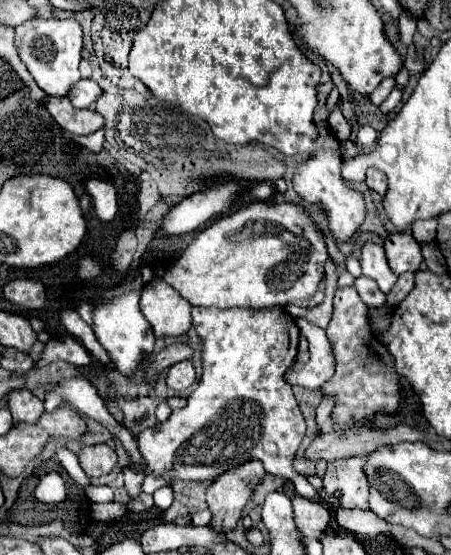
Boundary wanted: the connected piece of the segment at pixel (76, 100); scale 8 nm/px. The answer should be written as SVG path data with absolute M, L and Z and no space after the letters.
M80 79L78 83L74 83L70 87L68 99L70 99L70 103L74 107L86 109L86 107L90 107L100 97L100 93L102 93L102 89L100 89L100 85L96 81L92 81L92 79Z

